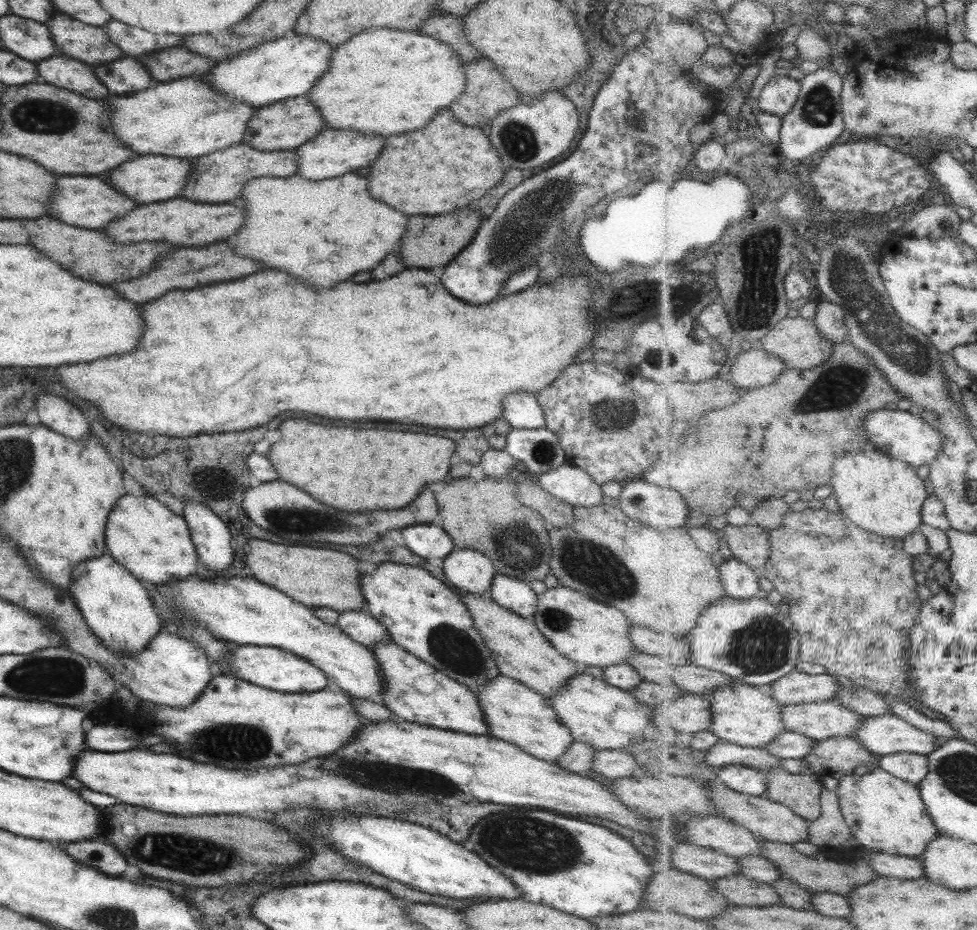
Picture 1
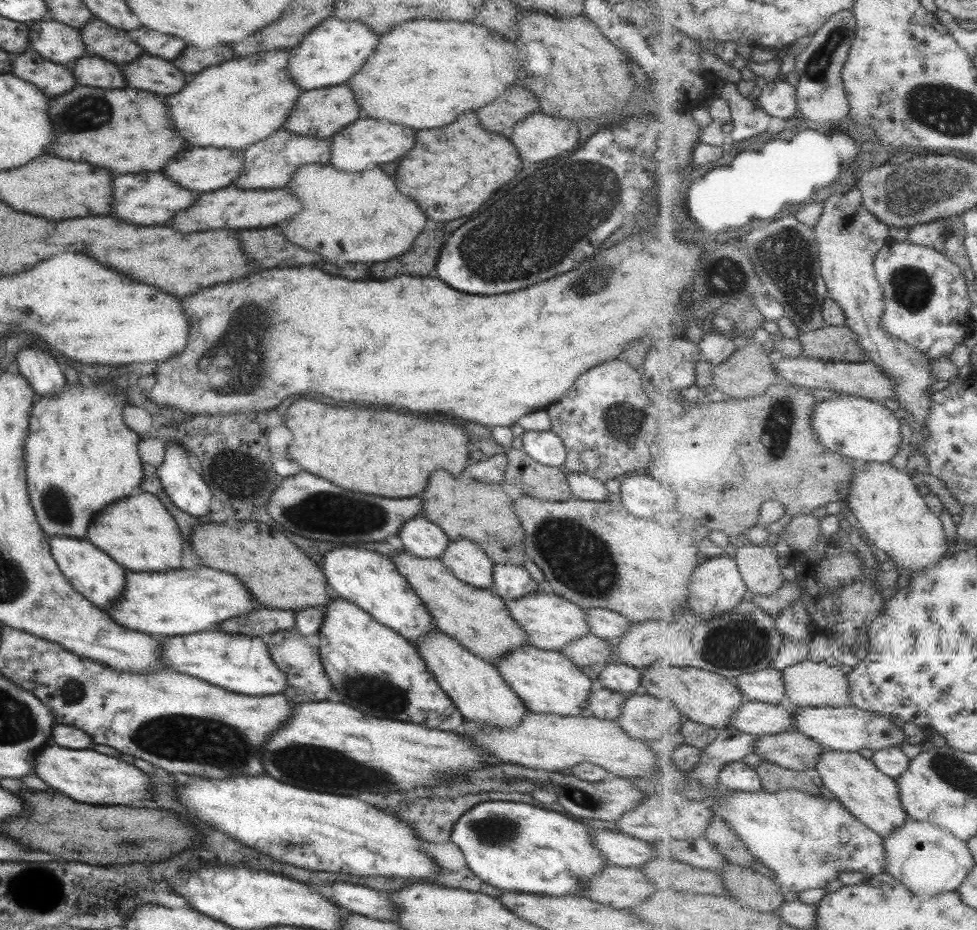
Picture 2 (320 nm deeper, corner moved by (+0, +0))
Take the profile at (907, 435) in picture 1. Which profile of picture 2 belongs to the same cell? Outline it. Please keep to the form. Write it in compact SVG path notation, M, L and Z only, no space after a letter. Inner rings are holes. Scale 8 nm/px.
M846 393L819 401L813 414L812 427L818 441L833 452L855 458L859 463L889 462L901 452L901 422L899 418L895 418L893 411L881 405L881 402Z

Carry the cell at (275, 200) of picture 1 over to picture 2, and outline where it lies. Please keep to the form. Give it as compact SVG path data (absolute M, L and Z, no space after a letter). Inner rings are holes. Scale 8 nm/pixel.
M301 165L291 178L291 182L287 184L287 188L301 200L303 210L301 214L295 214L281 224L285 238L309 252L323 256L331 264L381 262L395 258L411 246L413 238L421 232L425 224L425 216L417 208L417 204L399 194L395 182L379 168L361 172L343 172L333 166Z

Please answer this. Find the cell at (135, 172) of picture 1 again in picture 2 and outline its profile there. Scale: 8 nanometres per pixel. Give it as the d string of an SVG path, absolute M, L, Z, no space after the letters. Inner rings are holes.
M206 146L205 148L193 148L183 152L177 160L169 162L163 170L167 178L177 182L179 186L195 192L211 192L219 188L229 186L242 173L244 167L243 150L241 149L220 149Z

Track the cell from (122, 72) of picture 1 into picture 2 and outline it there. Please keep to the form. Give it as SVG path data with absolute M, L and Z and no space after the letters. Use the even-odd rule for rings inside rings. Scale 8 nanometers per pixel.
M142 53L137 59L121 67L123 76L131 88L149 90L157 94L175 94L188 81L186 74L170 61Z

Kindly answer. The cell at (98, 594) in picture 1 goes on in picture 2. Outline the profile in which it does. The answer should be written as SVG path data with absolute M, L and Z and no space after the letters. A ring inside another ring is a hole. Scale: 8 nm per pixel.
M52 534L48 536L50 555L58 566L60 574L80 596L83 596L97 610L111 608L125 588L125 572L107 554L91 546L87 540L77 540L68 536Z

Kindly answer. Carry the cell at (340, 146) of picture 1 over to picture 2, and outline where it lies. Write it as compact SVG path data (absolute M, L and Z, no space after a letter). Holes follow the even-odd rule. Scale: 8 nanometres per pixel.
M357 120L351 126L347 125L330 138L331 166L339 170L349 170L349 172L359 172L367 164L385 164L385 162L395 162L405 152L413 148L415 134L411 128L401 126L401 124L389 124L381 120Z

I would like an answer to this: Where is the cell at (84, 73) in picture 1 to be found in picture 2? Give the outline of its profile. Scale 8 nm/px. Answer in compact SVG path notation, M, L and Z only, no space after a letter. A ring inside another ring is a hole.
M81 57L71 65L71 70L77 85L90 86L95 90L123 89L127 86L122 68L107 59Z

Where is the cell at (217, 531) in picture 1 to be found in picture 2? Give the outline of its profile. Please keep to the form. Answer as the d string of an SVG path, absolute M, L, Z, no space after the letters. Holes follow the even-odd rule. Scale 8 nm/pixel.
M179 443L164 446L163 460L156 468L162 490L179 510L195 516L209 512L209 488L193 468L191 455Z

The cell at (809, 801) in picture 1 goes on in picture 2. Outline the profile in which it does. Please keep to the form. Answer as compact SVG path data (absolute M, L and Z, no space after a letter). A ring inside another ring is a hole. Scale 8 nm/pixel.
M761 760L755 769L762 778L762 785L767 792L795 789L817 796L822 794L821 787L813 783L811 774L806 771L791 770L765 760Z

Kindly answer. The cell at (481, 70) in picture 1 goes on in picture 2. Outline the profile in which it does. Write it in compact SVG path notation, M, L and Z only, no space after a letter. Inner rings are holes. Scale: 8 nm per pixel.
M507 90L493 104L483 110L477 110L477 118L481 126L489 132L497 132L503 136L511 134L511 128L519 124L525 116L537 110L538 100L527 90ZM509 94L509 96L505 96ZM513 94L513 96L511 96Z

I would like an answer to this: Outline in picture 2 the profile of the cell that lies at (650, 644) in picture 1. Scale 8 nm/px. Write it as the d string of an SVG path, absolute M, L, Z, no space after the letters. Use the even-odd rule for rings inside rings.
M605 608L585 609L585 619L589 634L607 642L618 640L631 623L617 612Z

